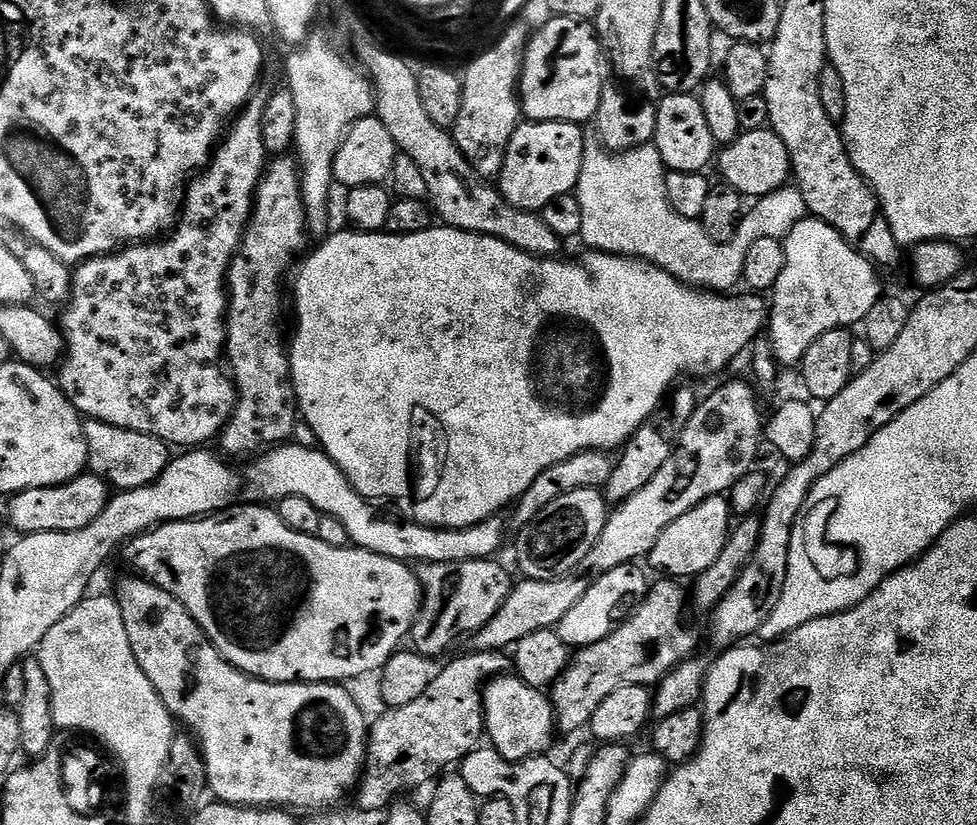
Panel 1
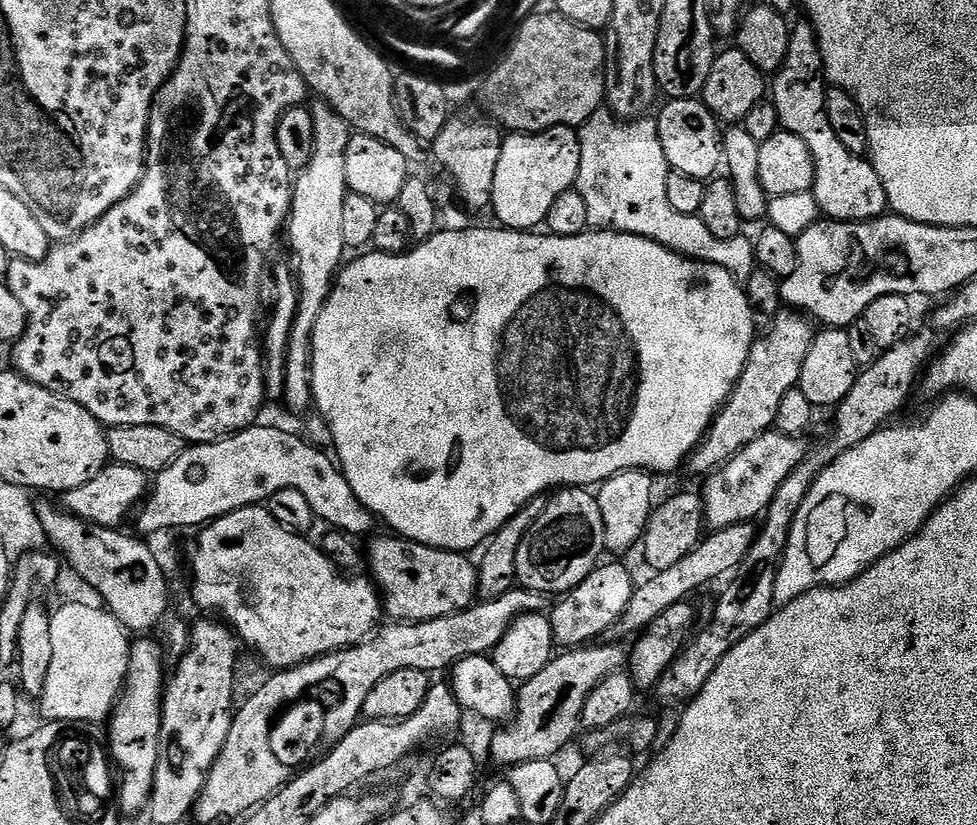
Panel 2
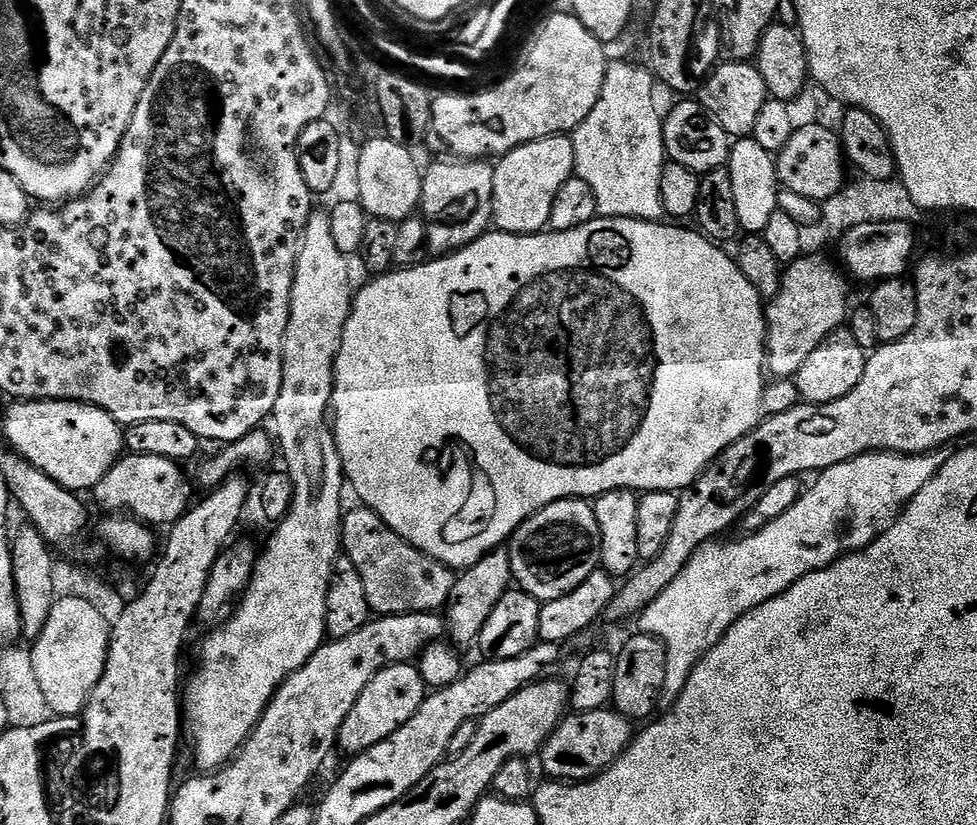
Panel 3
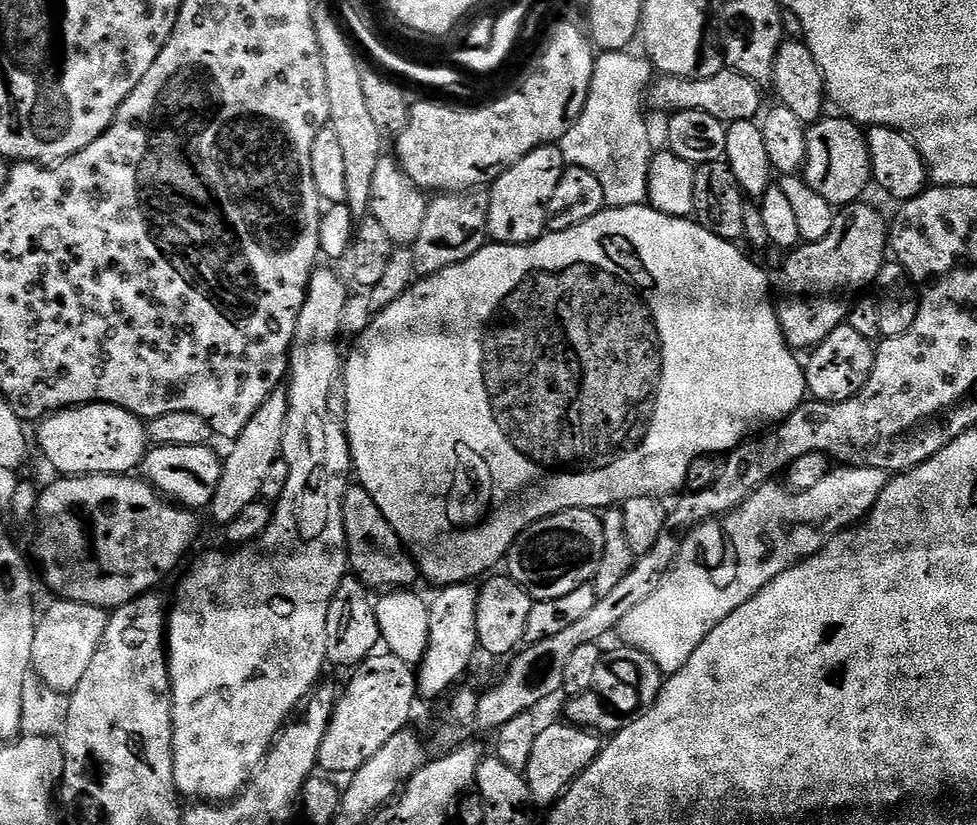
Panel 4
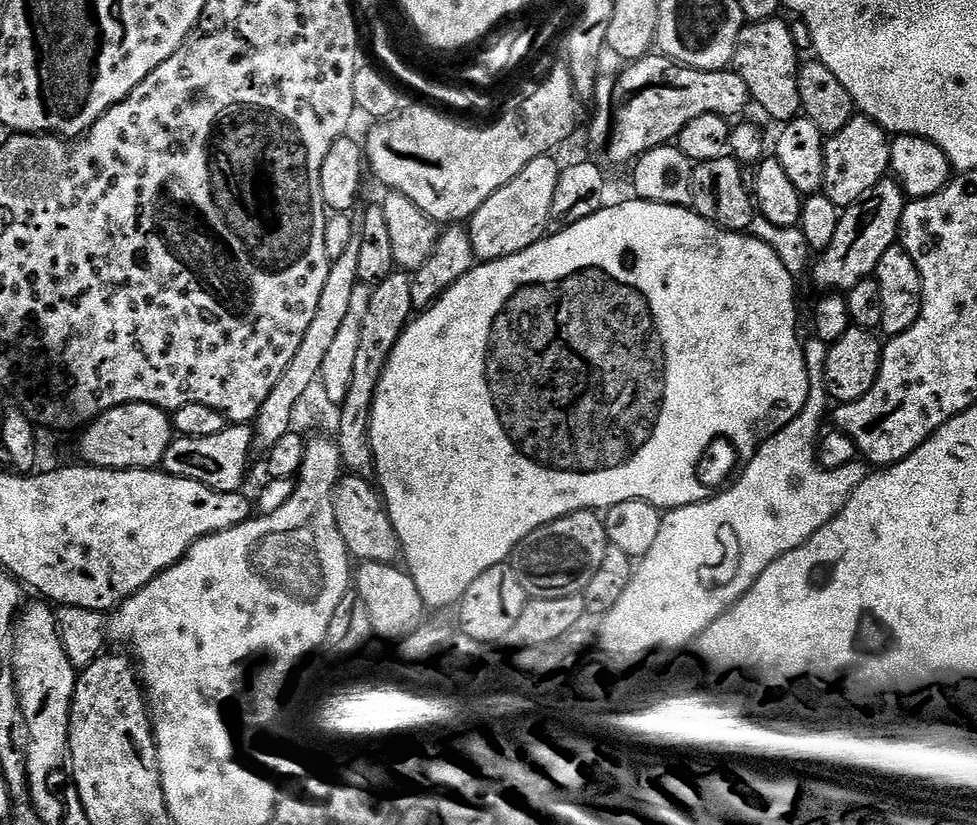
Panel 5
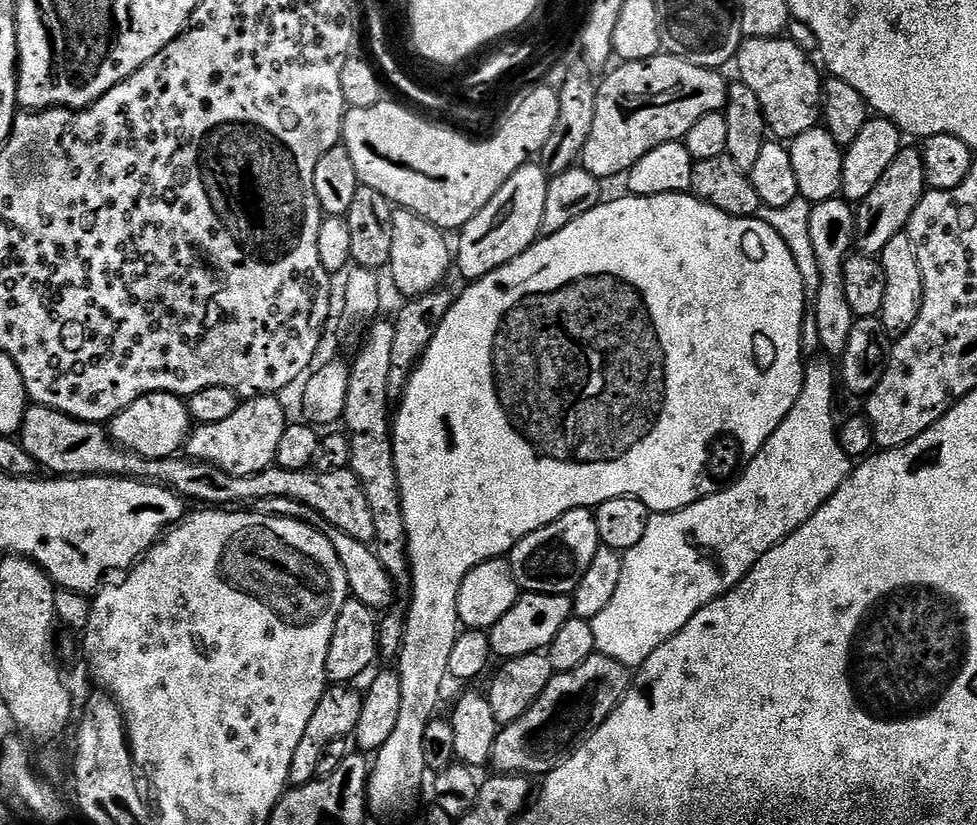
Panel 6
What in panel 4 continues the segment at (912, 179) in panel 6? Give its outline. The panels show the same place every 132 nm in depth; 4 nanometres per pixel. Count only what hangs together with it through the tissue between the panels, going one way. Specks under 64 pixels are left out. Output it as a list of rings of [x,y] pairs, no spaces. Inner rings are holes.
[[[865,202],[843,205],[830,226],[830,234],[821,240],[809,240],[791,249],[780,268],[780,285],[774,288],[776,313],[782,326],[786,342],[794,350],[811,350],[822,343],[838,325],[848,319],[848,311],[857,296],[867,293],[875,285],[882,266],[886,263],[886,253],[890,248],[890,224],[876,208]]]

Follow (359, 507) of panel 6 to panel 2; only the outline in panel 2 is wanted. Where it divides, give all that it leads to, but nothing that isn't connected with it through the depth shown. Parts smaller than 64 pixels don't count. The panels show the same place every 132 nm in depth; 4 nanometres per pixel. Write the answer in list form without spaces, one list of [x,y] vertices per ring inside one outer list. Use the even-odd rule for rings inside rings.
[[[387,534],[388,536],[373,535],[366,544],[366,568],[370,573],[381,597],[383,609],[388,612],[393,621],[417,624],[434,618],[446,618],[455,612],[464,612],[472,607],[478,596],[480,583],[476,573],[477,565],[468,561],[469,557],[463,552],[447,552],[444,548],[431,548],[413,540],[405,540],[403,536]]]

